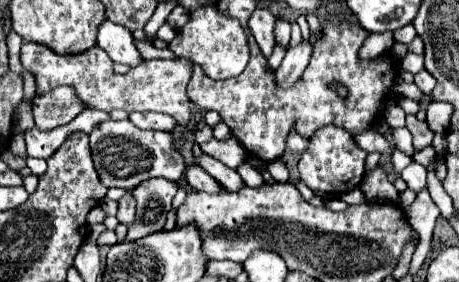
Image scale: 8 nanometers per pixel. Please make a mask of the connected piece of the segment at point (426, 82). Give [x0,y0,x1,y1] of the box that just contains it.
[415,70,437,94]

